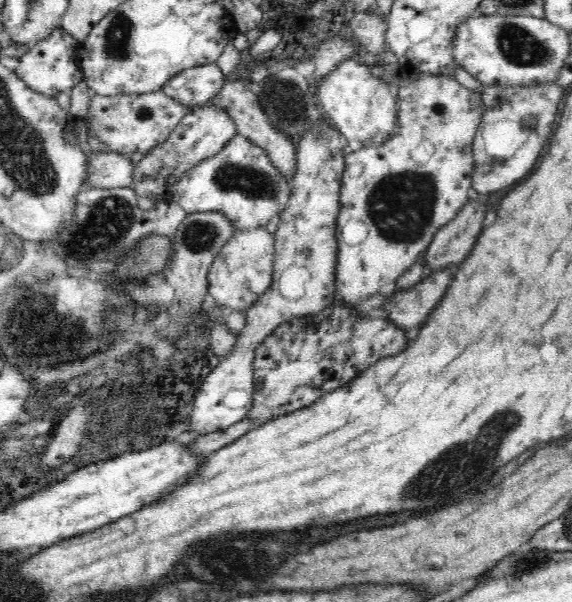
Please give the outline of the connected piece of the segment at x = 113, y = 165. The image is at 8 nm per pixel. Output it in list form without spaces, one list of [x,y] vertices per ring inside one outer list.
[[[81,120],[75,126],[75,136],[87,157],[86,182],[91,188],[123,188],[133,182],[134,164],[129,155],[117,152],[93,153],[87,141],[87,128]]]

